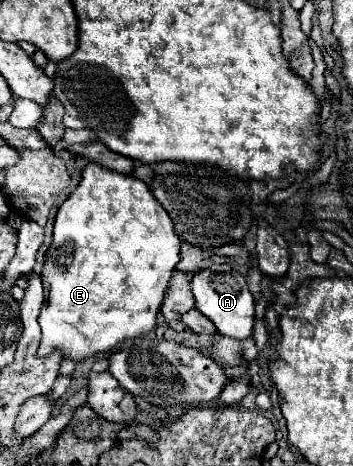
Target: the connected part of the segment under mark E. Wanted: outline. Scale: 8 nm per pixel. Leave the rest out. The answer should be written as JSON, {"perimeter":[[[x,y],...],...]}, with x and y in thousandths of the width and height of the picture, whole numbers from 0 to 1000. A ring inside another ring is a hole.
{"perimeter":[[[249,350],[232,363],[232,384],[227,384],[221,401],[204,410],[204,418],[164,448],[159,479],[153,479],[153,517],[147,517],[136,543],[130,543],[119,607],[142,612],[142,620],[136,620],[136,646],[125,650],[125,659],[113,667],[113,680],[108,680],[113,702],[119,702],[119,736],[113,736],[108,762],[142,762],[153,749],[170,749],[181,758],[181,770],[210,770],[215,779],[227,779],[249,766],[312,753],[340,732],[380,727],[380,723],[397,723],[397,719],[431,710],[442,702],[442,676],[448,676],[453,655],[465,646],[482,590],[487,590],[504,560],[510,560],[510,513],[493,500],[487,474],[476,470],[476,457],[465,453],[465,444],[453,444],[453,436],[442,436],[442,423],[431,418],[425,401],[408,388],[397,388],[374,376],[346,376],[334,367],[317,367],[317,363],[300,363],[300,358],[266,358],[266,350]]]}

